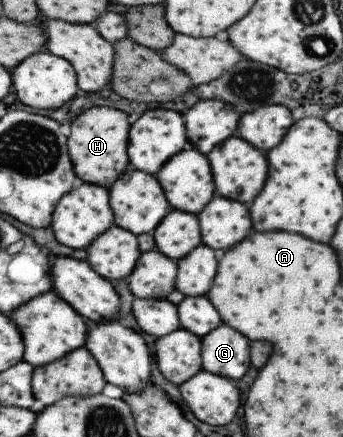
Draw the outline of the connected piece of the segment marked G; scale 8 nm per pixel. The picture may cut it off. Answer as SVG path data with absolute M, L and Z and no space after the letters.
M220 323L201 338L202 369L213 375L239 379L249 367L250 343L228 324Z

